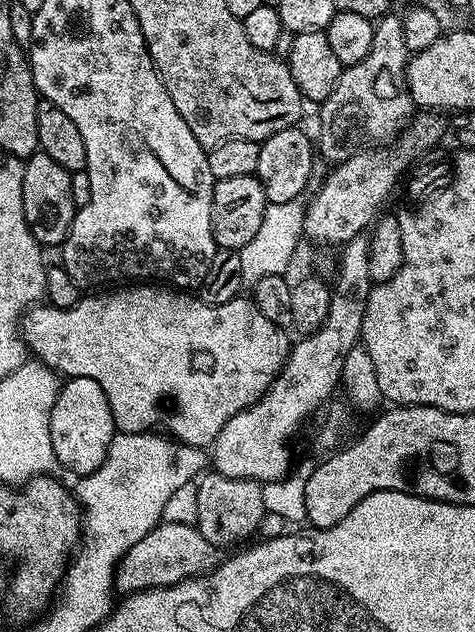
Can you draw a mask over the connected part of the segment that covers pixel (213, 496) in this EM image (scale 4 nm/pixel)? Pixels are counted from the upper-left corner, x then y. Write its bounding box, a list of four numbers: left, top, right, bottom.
[196,470,267,550]

